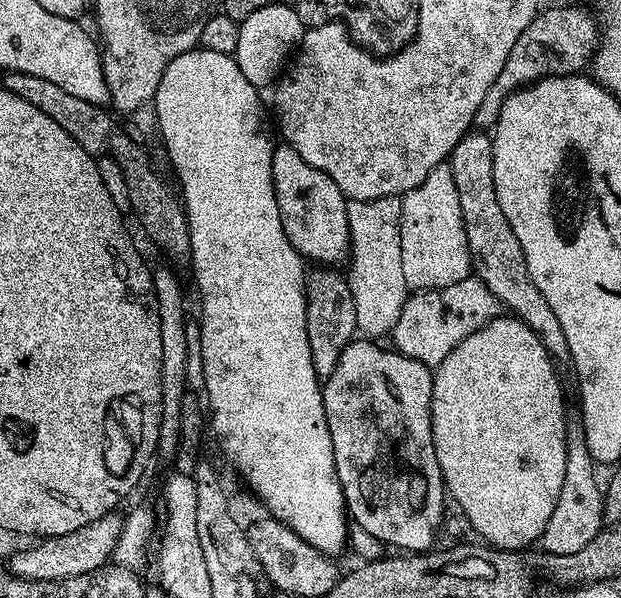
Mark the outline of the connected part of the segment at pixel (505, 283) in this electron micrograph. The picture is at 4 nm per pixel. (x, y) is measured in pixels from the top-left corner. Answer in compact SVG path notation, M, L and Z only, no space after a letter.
M484 132L465 134L452 149L452 157L446 165L454 172L454 184L458 187L458 202L462 204L462 222L466 228L466 240L475 277L480 278L486 288L490 288L490 292L498 298L505 311L511 312L533 330L538 340L542 340L542 344L548 349L548 355L557 367L571 367L570 344L566 344L562 324L558 324L554 308L546 304L546 296L542 296L542 292L534 288L534 280L530 280L530 272L526 268L522 244L518 244L518 236L514 236L506 220L506 212L502 212L502 204L498 204L498 192L494 192L494 152L491 137Z

